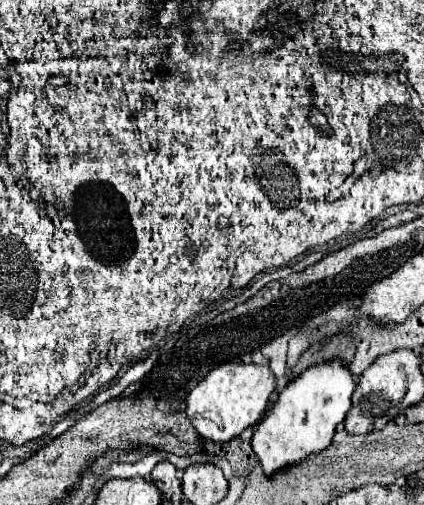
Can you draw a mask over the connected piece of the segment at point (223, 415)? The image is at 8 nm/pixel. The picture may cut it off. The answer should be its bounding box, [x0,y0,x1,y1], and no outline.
[185,364,275,442]

